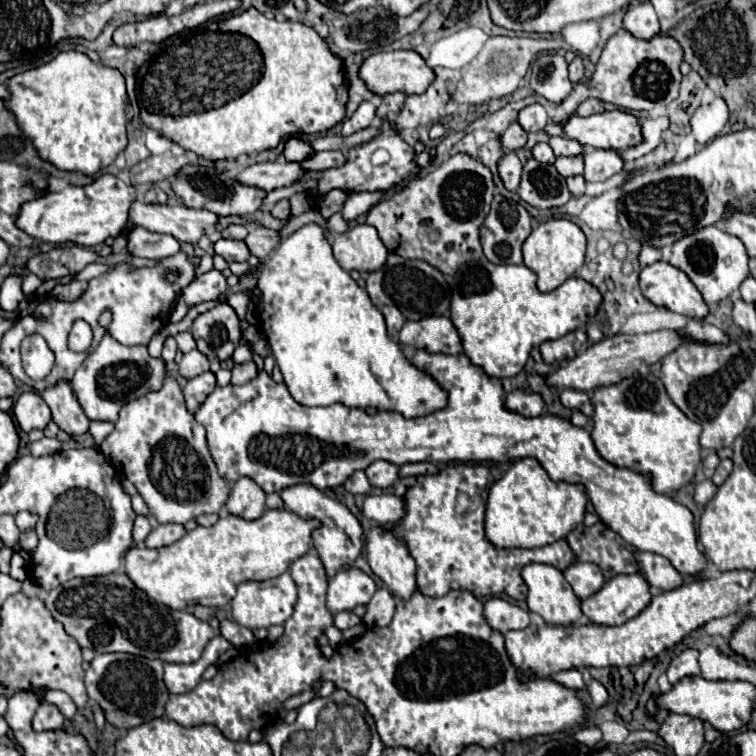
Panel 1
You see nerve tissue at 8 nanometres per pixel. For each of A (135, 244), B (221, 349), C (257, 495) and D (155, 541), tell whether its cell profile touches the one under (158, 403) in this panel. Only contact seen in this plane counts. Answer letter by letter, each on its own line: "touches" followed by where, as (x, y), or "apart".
A: apart
B: apart
C: touches (227, 496)
D: touches (169, 522)

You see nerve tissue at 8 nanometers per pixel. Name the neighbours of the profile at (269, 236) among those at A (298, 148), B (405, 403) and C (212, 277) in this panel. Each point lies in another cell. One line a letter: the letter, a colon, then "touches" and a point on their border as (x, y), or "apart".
A: apart
B: touches (271, 252)
C: apart

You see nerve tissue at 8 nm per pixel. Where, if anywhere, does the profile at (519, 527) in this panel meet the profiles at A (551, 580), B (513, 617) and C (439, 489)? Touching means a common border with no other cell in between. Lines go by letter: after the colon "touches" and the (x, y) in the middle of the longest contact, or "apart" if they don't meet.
A: apart
B: apart
C: touches (507, 547)

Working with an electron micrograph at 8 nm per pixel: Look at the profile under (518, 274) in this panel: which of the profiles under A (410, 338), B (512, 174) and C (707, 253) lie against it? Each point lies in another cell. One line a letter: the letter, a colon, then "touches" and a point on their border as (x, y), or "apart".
A: touches (457, 333)
B: apart
C: apart

